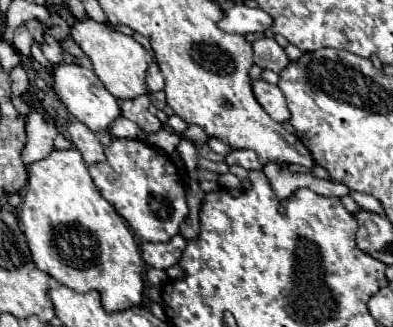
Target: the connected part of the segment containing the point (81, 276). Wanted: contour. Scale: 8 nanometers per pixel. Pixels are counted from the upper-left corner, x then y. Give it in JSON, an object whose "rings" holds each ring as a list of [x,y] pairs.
{"rings":[[[53,149],[49,157],[29,165],[29,183],[27,183],[27,193],[23,195],[19,225],[27,237],[27,245],[31,249],[31,259],[35,267],[51,275],[57,283],[77,293],[97,289],[101,293],[105,311],[123,311],[143,301],[141,275],[145,263],[141,259],[139,247],[125,219],[115,211],[115,207],[107,199],[103,199],[103,195],[95,187],[87,171],[87,165],[77,149],[65,149],[65,151]]]}

